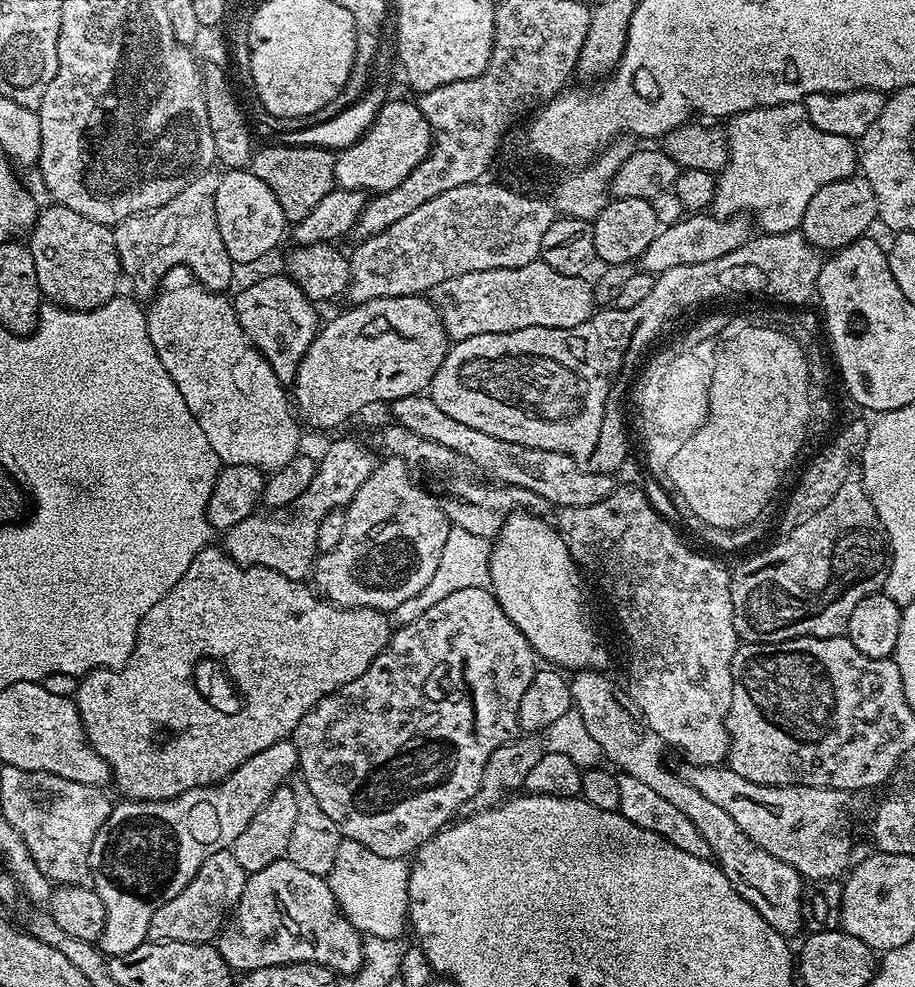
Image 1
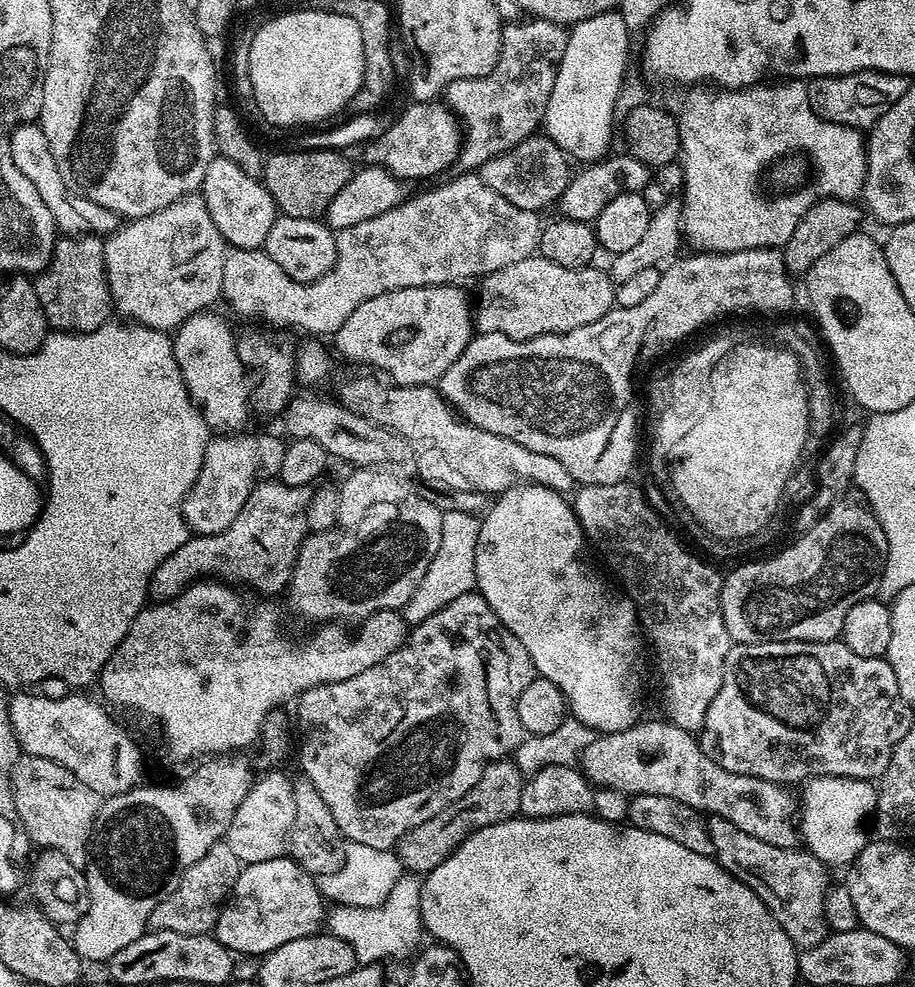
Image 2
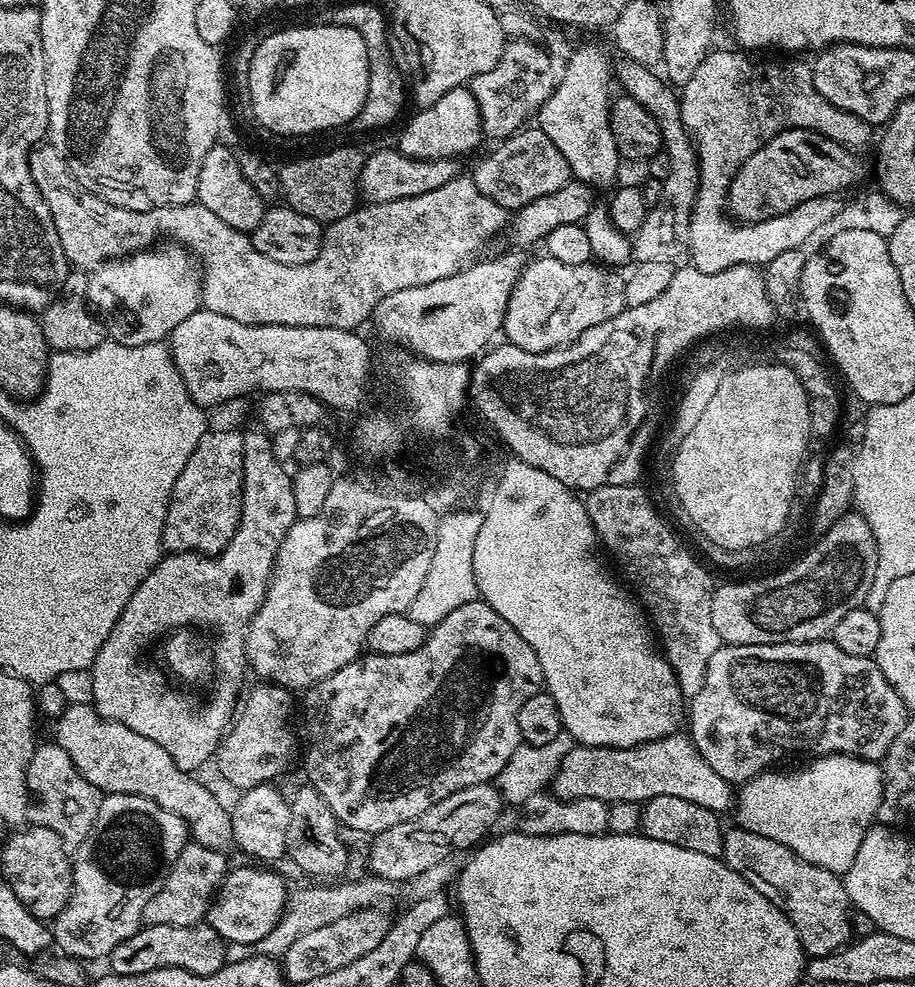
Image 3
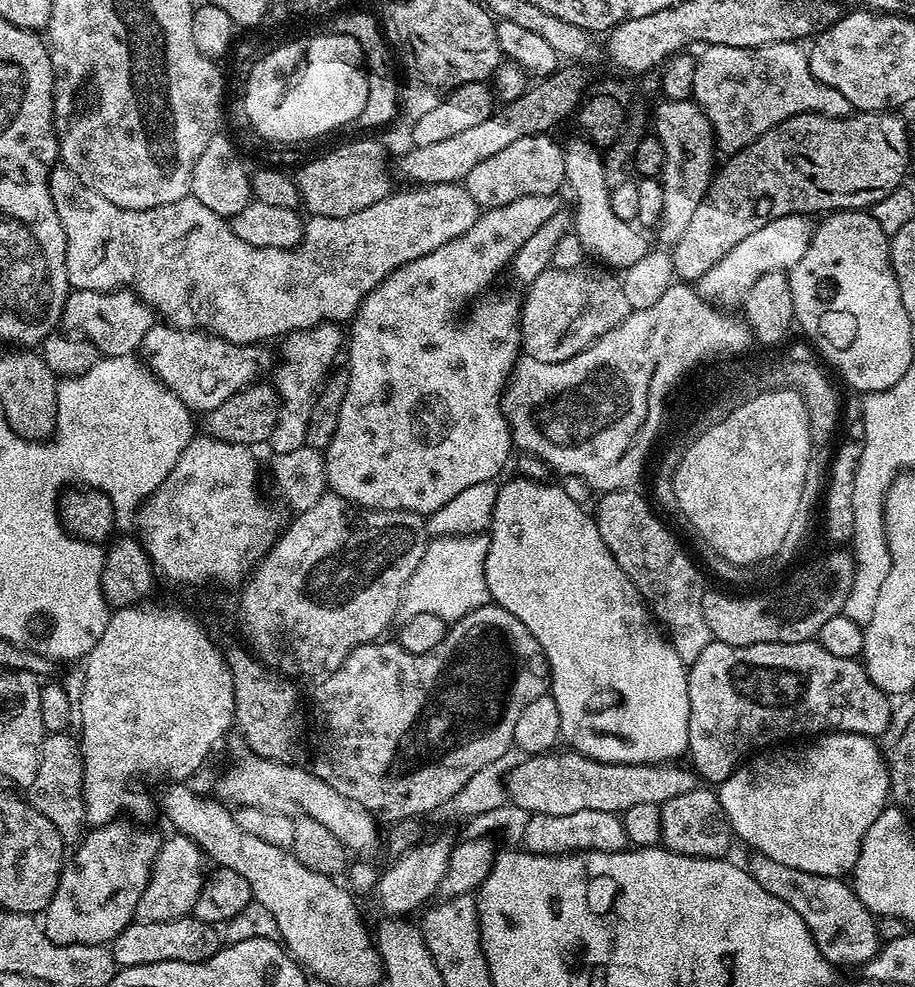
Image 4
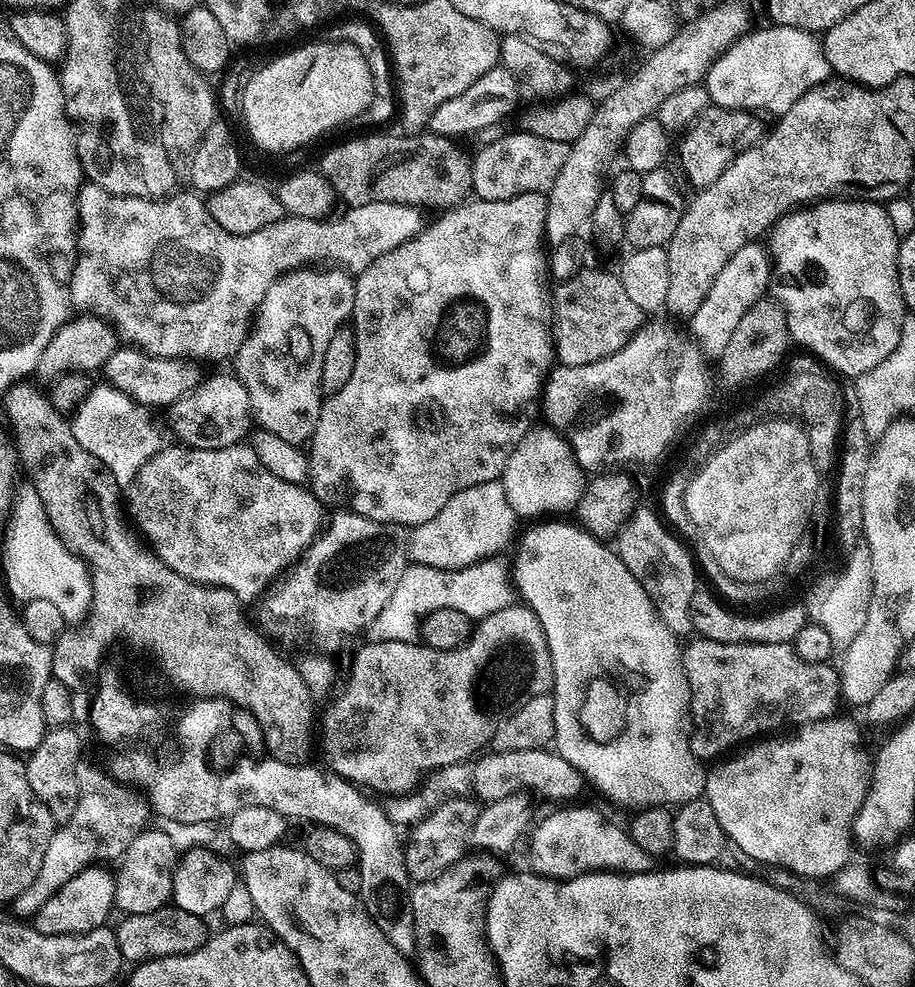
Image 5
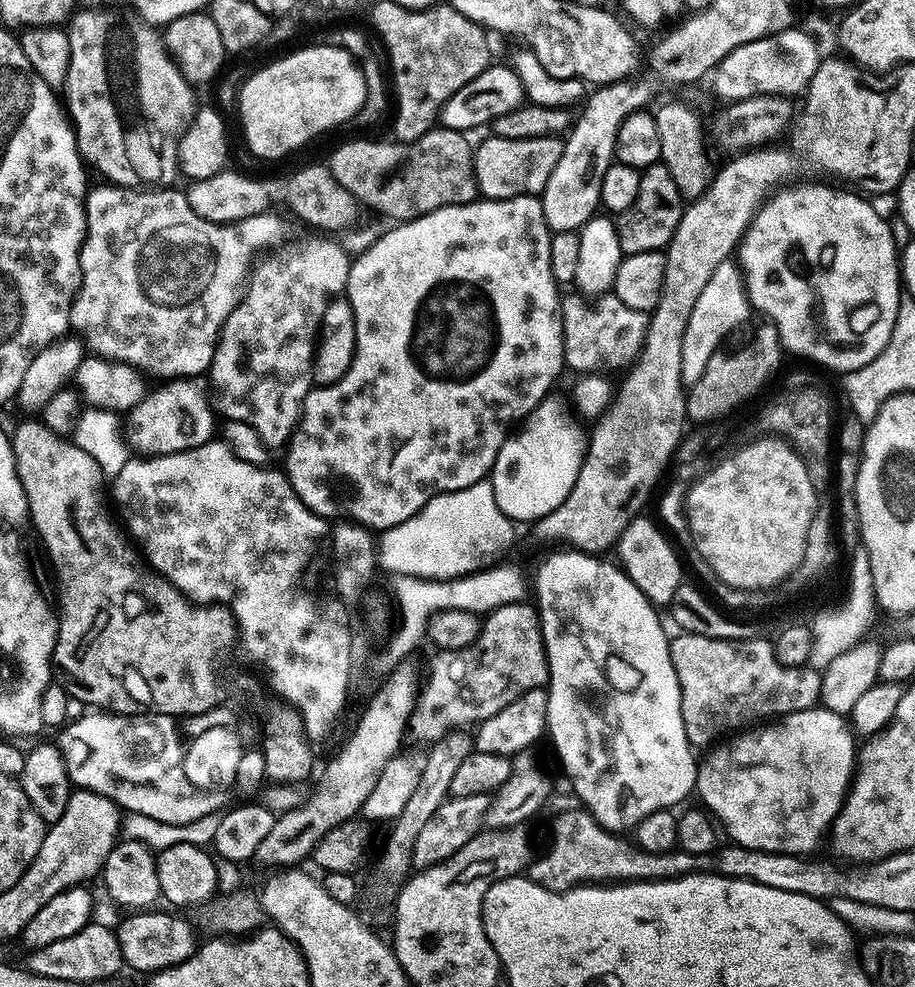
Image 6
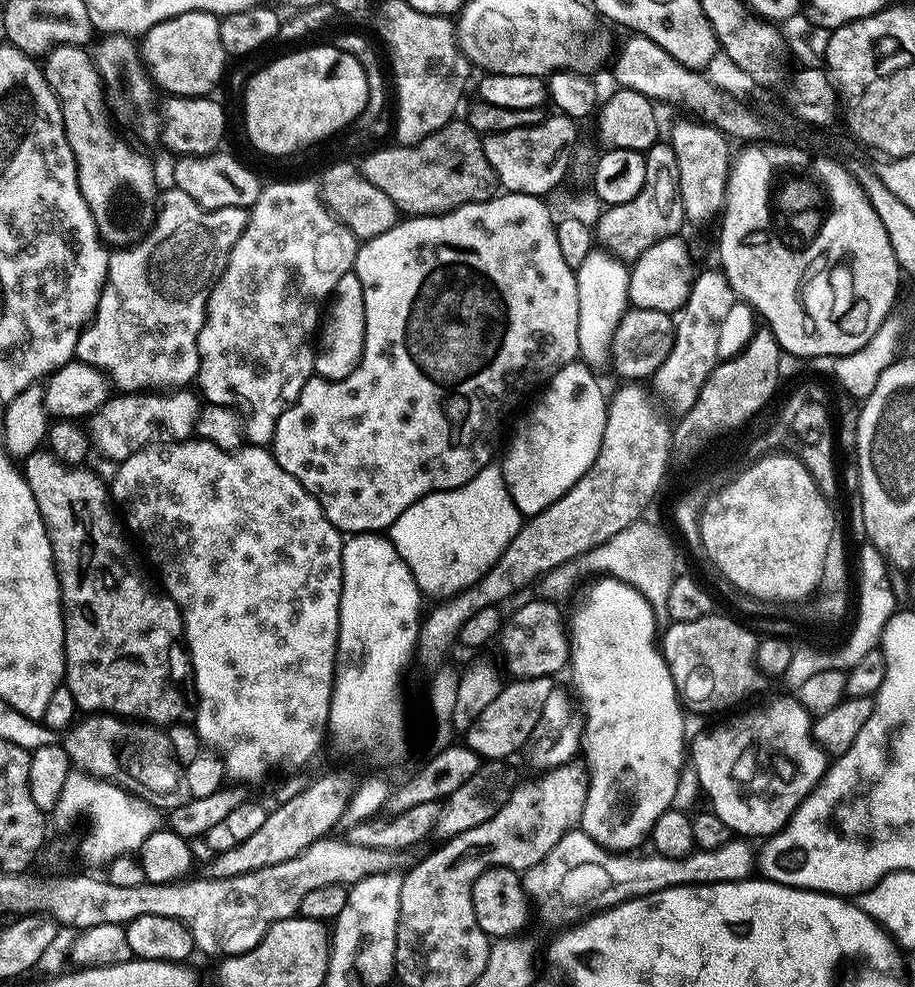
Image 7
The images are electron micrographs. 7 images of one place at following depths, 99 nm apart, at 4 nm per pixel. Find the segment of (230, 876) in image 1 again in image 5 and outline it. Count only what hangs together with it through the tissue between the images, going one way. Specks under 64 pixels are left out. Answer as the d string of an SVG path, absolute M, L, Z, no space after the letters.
M152 826L140 832L118 861L120 872L116 908L122 910L124 916L133 916L154 914L154 910L169 907L172 899L172 872L176 868L177 859L176 844L162 829Z

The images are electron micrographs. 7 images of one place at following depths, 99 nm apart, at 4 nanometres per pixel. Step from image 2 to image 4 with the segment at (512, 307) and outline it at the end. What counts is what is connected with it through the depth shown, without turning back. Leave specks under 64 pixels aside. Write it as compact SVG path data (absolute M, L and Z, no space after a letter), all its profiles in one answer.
M581 266L574 270L558 270L557 268L550 267L542 274L538 274L538 278L534 278L532 284L527 285L525 292L528 293L522 296L522 307L520 310L520 343L524 356L534 358L538 362L566 362L566 358L574 358L574 354L578 354L582 350L589 348L595 340L602 338L602 334L614 330L614 326L618 326L618 322L622 322L632 313L633 310L630 302L626 302L626 290L622 290L622 286L620 285L620 276L600 266L592 266L596 268L588 267Z

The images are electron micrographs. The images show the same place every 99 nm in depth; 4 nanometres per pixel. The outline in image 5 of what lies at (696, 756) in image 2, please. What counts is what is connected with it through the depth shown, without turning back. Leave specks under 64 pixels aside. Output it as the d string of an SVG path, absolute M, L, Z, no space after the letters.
M544 748L514 750L513 752L492 750L484 755L481 755L472 764L473 784L471 789L484 802L501 800L521 790L527 790L532 794L537 792L540 796L549 796L552 800L560 800L556 802L572 802L575 801L572 799L583 788L586 788L584 775L570 762L566 762L566 758L562 758L560 753L555 750L545 750Z

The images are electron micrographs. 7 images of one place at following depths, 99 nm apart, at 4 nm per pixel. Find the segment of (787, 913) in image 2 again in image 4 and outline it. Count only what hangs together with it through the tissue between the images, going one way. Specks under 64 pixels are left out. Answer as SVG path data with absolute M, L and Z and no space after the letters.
M761 852L752 854L746 867L762 890L774 894L774 898L782 898L788 910L795 910L798 918L806 922L818 950L832 965L863 966L880 949L882 941L876 929L877 917L857 898L851 883L839 876L806 874L794 870L794 866L782 866L782 862L774 862Z

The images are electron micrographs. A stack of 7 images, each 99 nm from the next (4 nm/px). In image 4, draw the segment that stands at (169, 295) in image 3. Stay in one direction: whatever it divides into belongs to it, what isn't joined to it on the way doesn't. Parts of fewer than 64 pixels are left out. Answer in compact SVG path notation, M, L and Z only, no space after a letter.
M78 288L69 291L64 303L63 327L75 330L89 340L101 357L133 355L139 349L142 338L146 338L146 330L150 330L153 323L153 309L131 290L95 292Z

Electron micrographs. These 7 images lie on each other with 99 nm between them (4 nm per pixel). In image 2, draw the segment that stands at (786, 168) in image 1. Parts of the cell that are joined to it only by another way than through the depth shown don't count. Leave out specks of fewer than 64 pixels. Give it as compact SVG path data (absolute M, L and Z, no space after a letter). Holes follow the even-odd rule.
M785 79L783 82L761 82L752 85L751 88L730 88L721 90L716 86L696 86L684 100L684 105L678 111L680 121L680 155L678 157L680 165L684 167L684 186L682 189L682 207L684 209L684 222L682 225L683 235L693 244L693 249L704 254L715 254L717 252L737 252L738 250L754 250L755 248L775 248L783 249L786 242L790 242L790 234L794 234L794 229L798 222L802 222L802 214L814 206L814 202L825 198L830 200L851 200L853 202L861 199L866 182L866 136L859 128L842 126L838 122L823 120L820 115L810 106L810 94L808 86L802 80ZM796 153L803 153L810 161L811 176L810 182L795 189L785 191L780 196L763 196L760 193L760 175L765 175L766 169L773 162L782 156L790 156Z

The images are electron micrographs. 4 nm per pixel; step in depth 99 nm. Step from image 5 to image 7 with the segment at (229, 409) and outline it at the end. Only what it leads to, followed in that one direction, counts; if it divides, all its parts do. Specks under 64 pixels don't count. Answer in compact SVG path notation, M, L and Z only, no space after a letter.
M183 387L109 396L108 401L90 417L91 443L113 462L119 462L130 458L130 454L138 454L143 448L179 444L181 440L189 439L196 431L202 400L195 391L188 391L192 390Z

